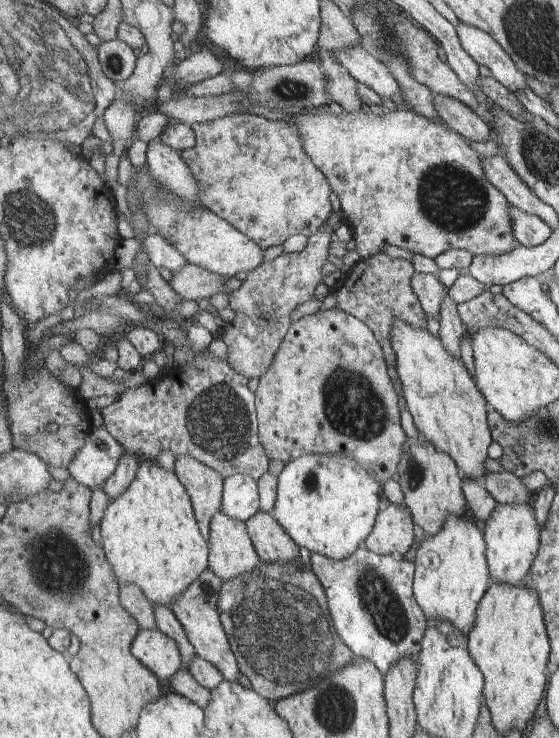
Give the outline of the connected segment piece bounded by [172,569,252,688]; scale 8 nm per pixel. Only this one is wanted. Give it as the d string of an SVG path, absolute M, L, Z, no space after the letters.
M207 569L197 578L193 586L189 586L189 590L185 590L181 596L177 596L175 604L172 604L172 610L183 624L183 628L185 628L185 632L187 632L187 636L189 636L198 656L216 665L224 675L224 679L229 680L229 682L239 682L241 686L252 688L249 679L241 673L239 662L233 653L227 632L225 632L220 620L218 600L224 584L215 572Z

